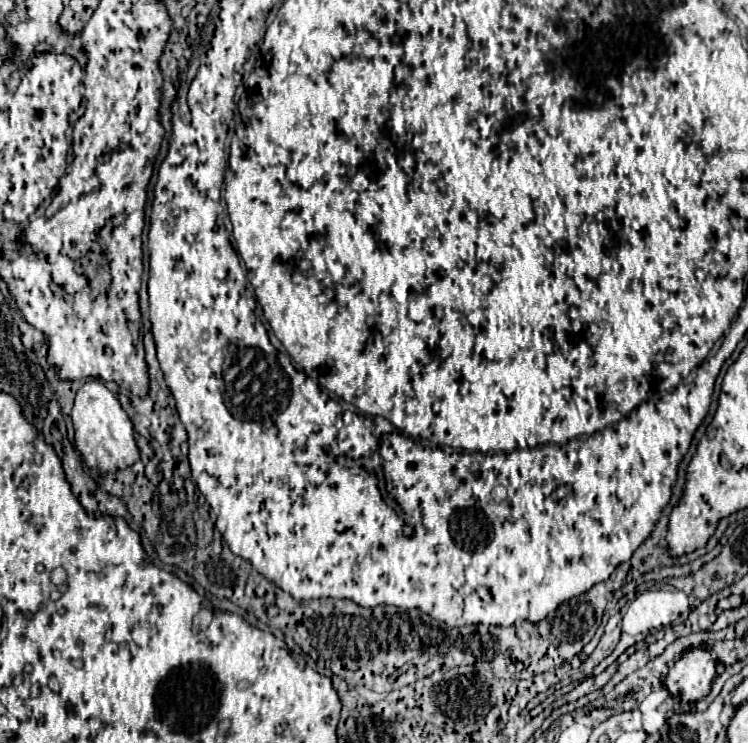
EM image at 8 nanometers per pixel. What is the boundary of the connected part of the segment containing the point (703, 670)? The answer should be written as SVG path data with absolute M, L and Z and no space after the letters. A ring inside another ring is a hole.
M692 648L668 670L664 684L672 696L678 696L684 704L694 704L704 698L716 676L716 662L710 650Z

